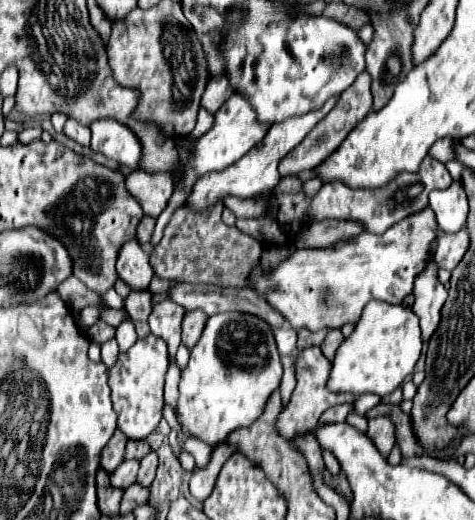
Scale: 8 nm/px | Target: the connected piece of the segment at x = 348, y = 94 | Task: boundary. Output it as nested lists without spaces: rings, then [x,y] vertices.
[[[362,72],[354,84],[342,92],[340,100],[336,102],[334,110],[330,110],[330,114],[326,114],[326,118],[322,118],[322,122],[318,122],[318,126],[314,126],[314,130],[310,130],[310,134],[306,134],[306,138],[294,148],[294,156],[288,154],[286,158],[282,158],[280,162],[280,176],[290,176],[290,174],[298,174],[302,170],[312,170],[318,164],[322,164],[340,144],[342,140],[348,136],[348,132],[362,120],[366,118],[366,114],[372,108],[372,92],[370,92],[370,74]]]

